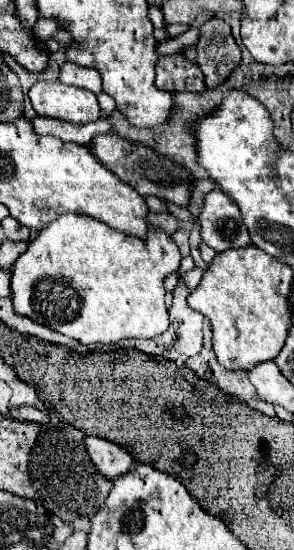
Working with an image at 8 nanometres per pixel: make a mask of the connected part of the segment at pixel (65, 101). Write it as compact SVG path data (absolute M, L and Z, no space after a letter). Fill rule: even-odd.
M36 82L28 92L38 116L58 118L74 124L88 124L100 118L96 96L84 88L62 82Z

